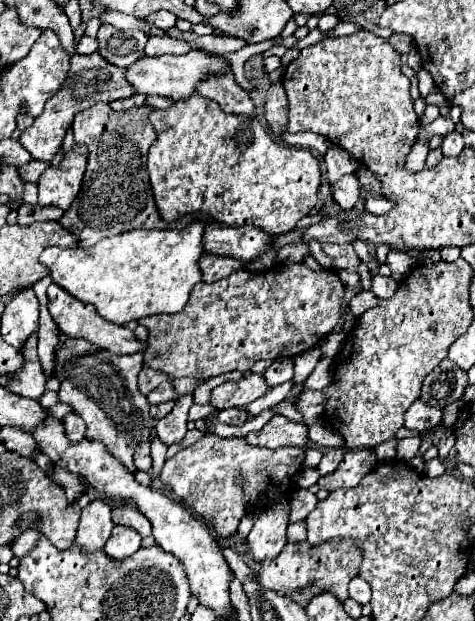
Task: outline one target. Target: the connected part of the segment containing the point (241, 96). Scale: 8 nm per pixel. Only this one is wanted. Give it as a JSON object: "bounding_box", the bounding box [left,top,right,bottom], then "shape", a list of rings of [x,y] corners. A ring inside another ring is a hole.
{"bounding_box":[196,73,254,115],"shape":[[[234,73],[228,75],[212,75],[212,79],[204,79],[196,93],[216,101],[224,113],[236,115],[254,115],[254,103],[250,95],[234,81]]]}

